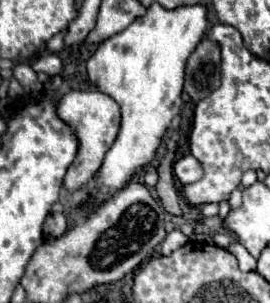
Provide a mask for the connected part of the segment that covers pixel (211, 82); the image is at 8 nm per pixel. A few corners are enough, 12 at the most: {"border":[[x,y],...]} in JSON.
{"border":[[203,38],[189,56],[183,90],[193,102],[221,84],[219,44]]}

